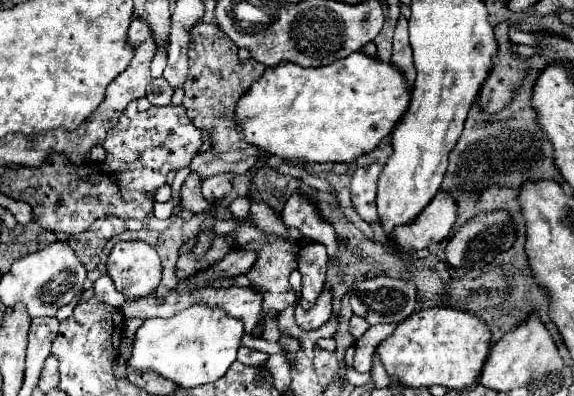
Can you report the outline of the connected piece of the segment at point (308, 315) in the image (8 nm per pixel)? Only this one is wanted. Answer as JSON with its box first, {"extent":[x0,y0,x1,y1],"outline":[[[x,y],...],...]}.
{"extent":[293,286,332,330],"outline":[[[324,286],[320,298],[310,310],[304,310],[300,302],[293,304],[295,321],[302,330],[314,330],[320,328],[324,322],[332,316],[332,286]]]}

